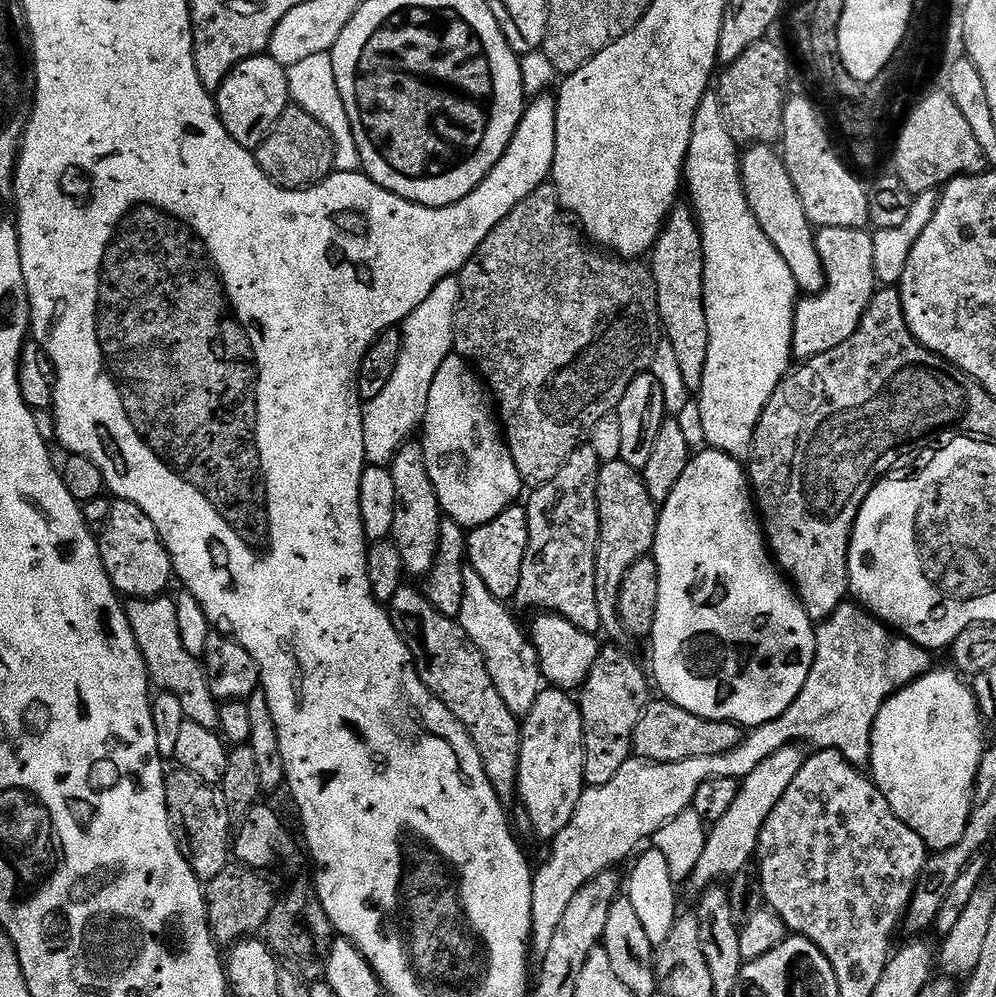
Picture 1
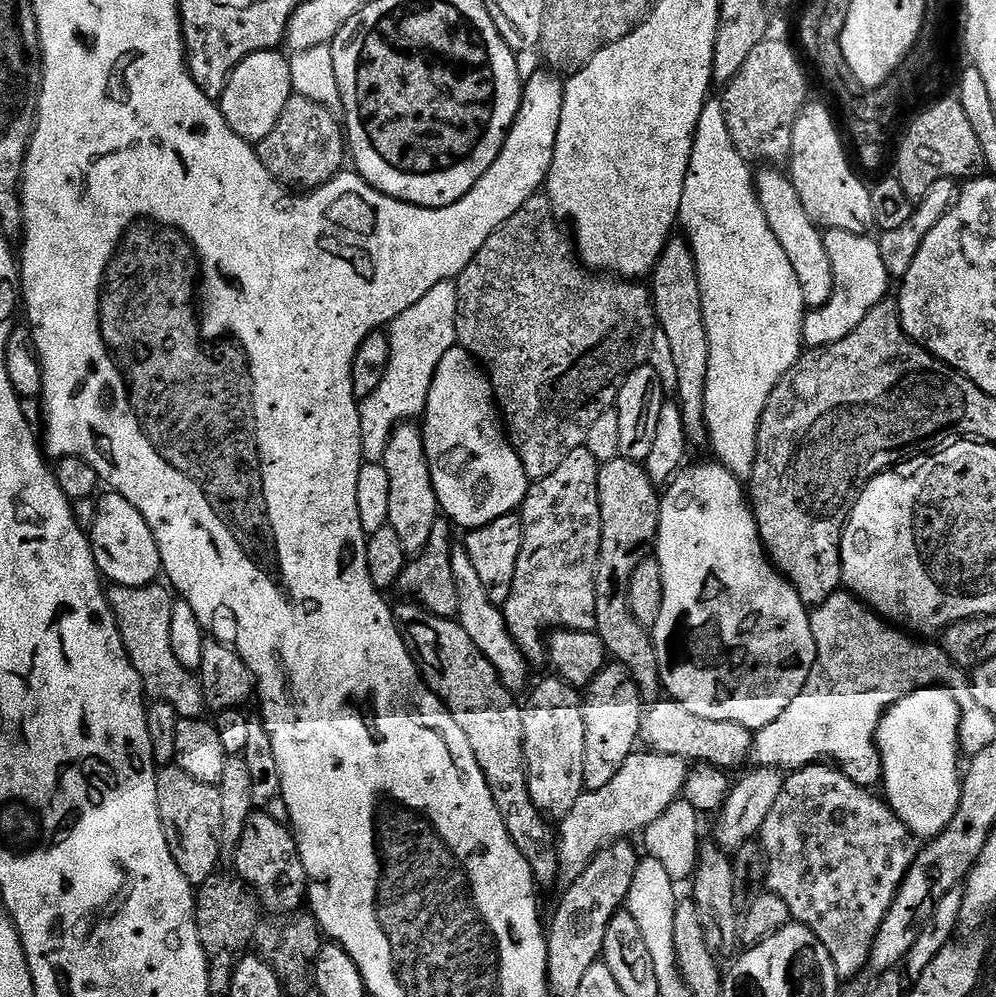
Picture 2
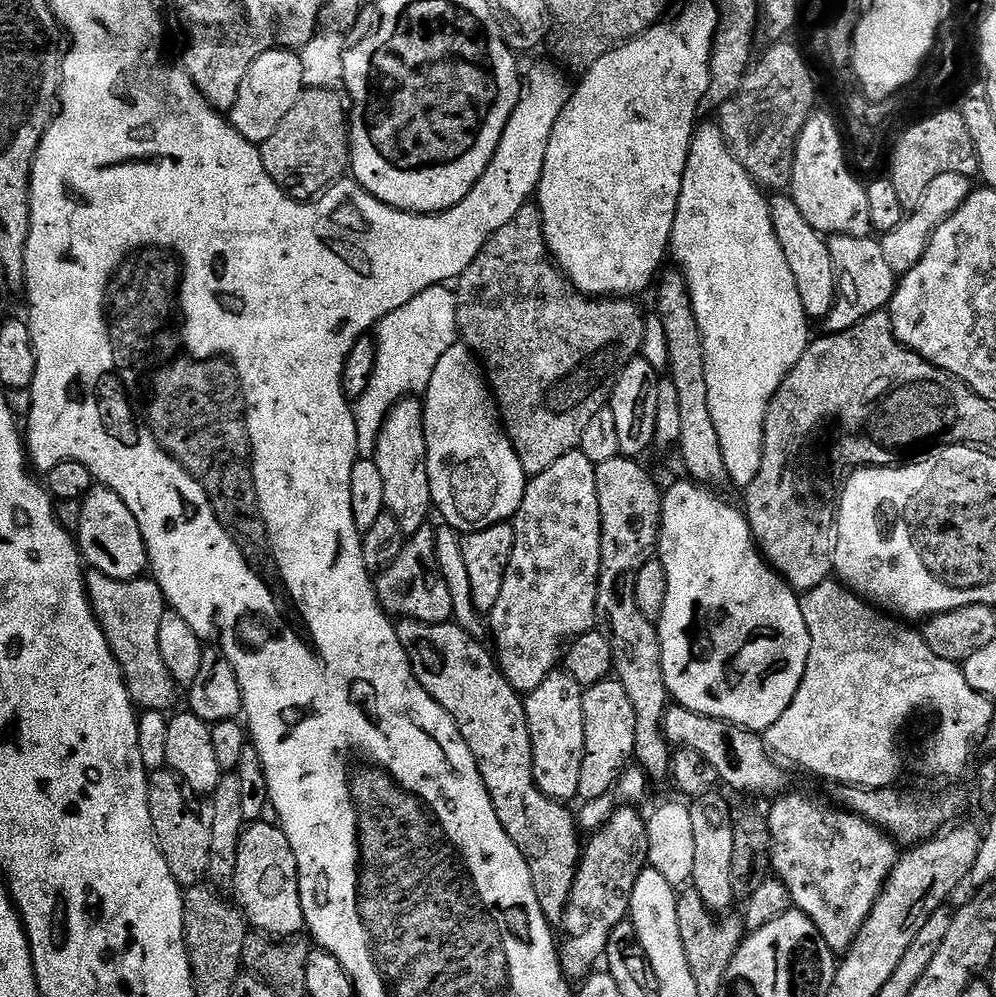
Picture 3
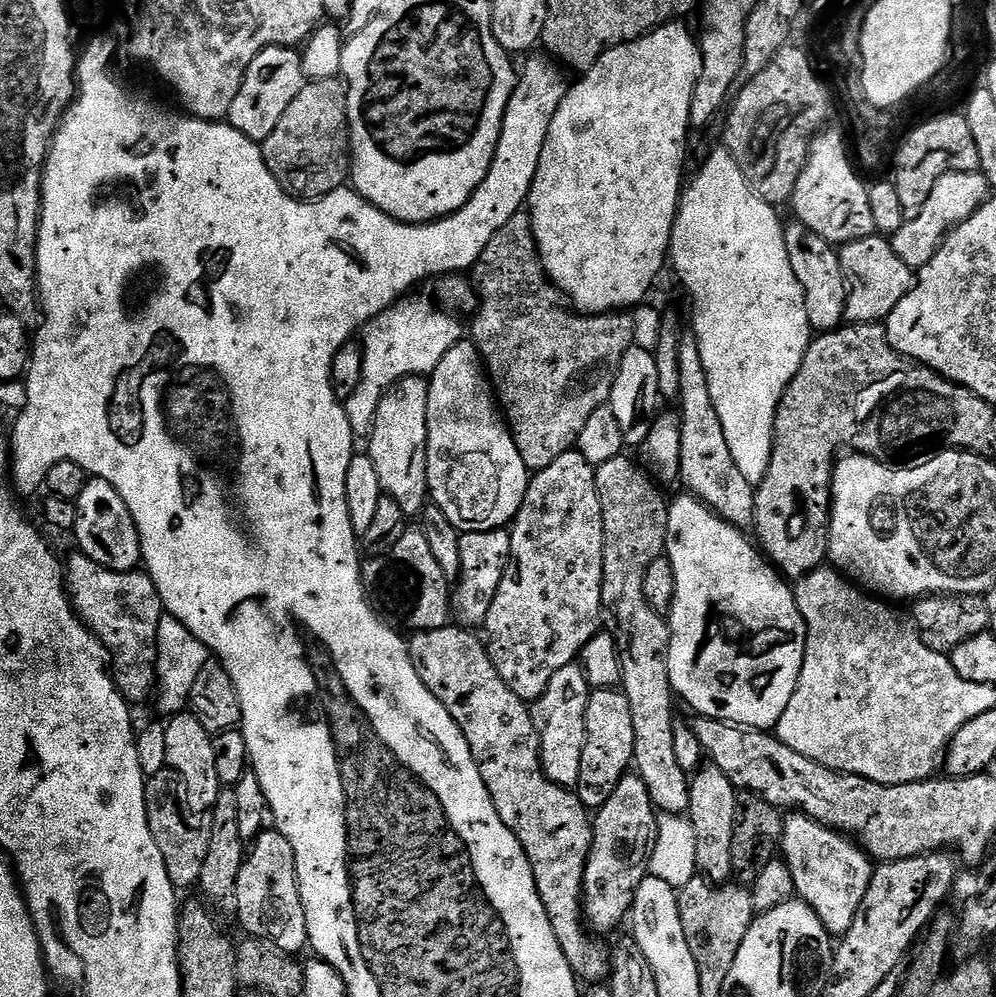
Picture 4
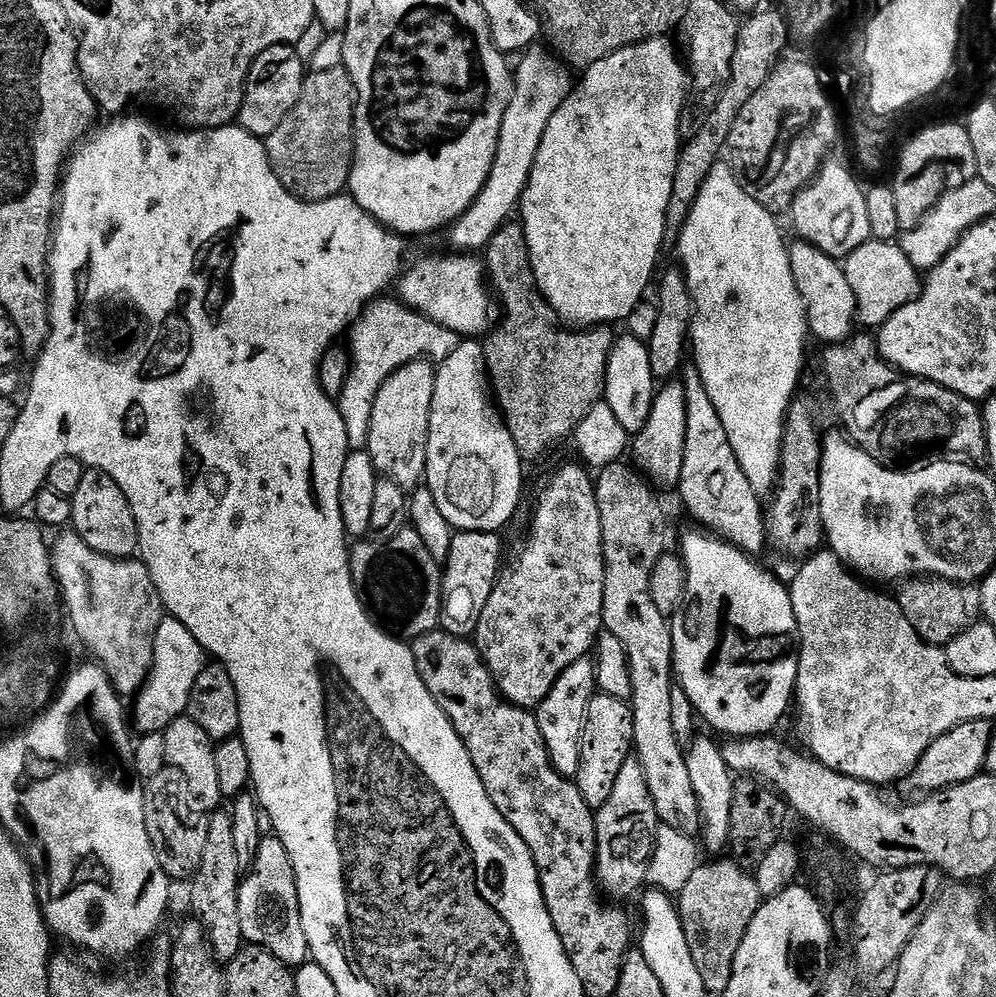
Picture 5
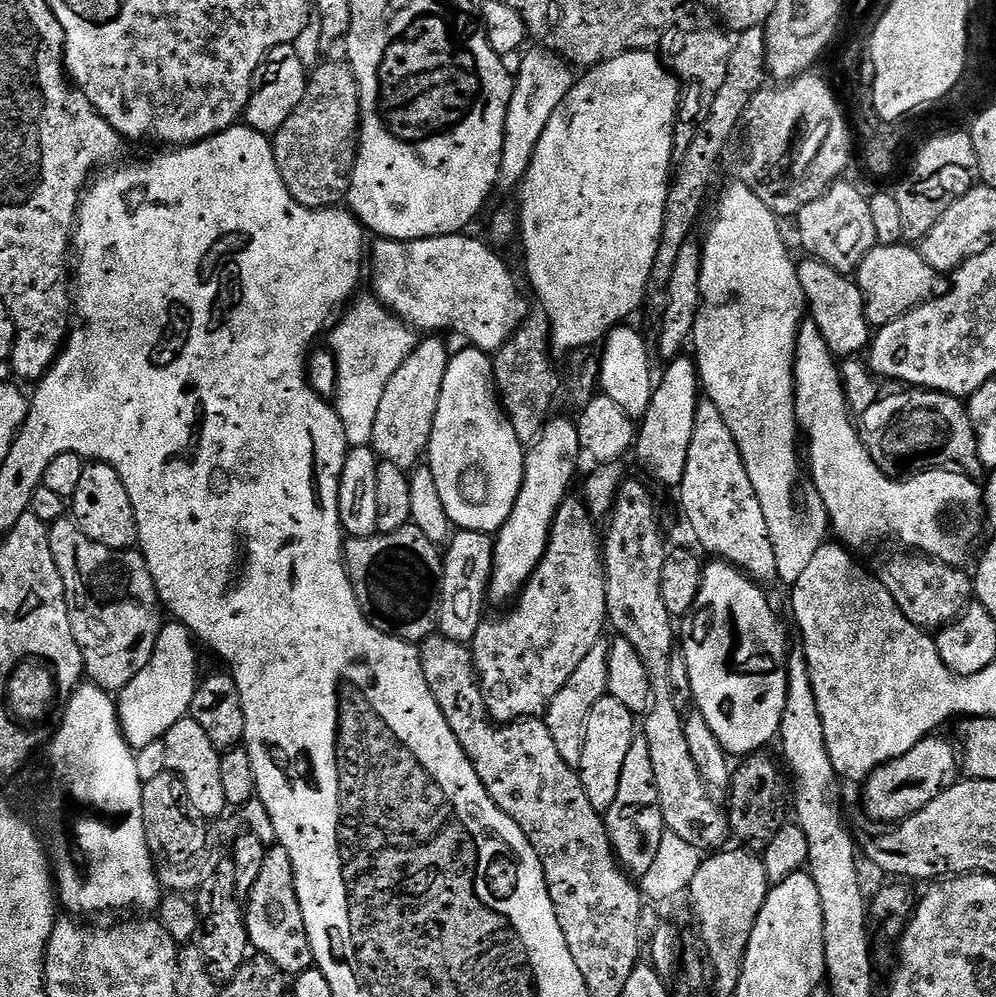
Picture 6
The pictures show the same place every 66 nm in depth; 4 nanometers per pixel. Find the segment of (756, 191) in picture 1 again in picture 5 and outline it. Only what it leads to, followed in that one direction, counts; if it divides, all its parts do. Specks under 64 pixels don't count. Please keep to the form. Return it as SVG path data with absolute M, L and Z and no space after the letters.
M797 239L795 243L796 245L788 248L788 257L790 258L790 270L794 270L794 282L798 286L798 294L802 294L802 302L808 319L808 331L815 339L817 336L821 340L821 345L840 344L853 335L852 324L857 323L854 290L850 290L850 282L846 282L844 269L834 258L822 254L822 250L818 250L818 246L807 244L804 240Z

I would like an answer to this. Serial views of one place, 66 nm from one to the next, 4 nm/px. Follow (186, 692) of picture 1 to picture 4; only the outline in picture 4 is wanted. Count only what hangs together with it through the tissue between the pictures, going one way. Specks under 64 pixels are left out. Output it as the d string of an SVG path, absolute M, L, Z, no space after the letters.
M76 550L73 551L73 556L66 560L66 584L70 589L72 603L83 623L91 628L97 638L104 643L104 648L108 651L110 657L110 671L116 681L116 689L124 696L129 705L136 706L140 704L148 695L153 695L154 689L157 687L158 681L156 679L156 639L158 638L158 622L160 617L165 615L164 604L158 598L158 590L154 586L152 579L148 577L148 573L143 570L135 572L115 572L114 570L106 570L106 566L98 566L98 562L94 562L90 558L86 558L83 552Z

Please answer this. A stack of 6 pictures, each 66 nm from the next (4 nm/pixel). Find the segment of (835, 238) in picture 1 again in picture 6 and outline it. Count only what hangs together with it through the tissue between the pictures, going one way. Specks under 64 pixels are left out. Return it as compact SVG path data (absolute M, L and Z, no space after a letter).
M904 242L877 244L870 249L862 258L860 267L856 269L854 279L864 296L868 323L876 330L894 322L894 318L914 310L919 304L925 304L938 292L937 272L928 265L926 258L922 258L922 254L915 247Z

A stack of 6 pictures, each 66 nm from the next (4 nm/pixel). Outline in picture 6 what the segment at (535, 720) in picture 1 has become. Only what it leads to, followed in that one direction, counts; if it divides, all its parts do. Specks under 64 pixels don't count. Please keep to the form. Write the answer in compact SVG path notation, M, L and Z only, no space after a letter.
M601 642L596 644L582 658L582 663L578 665L578 670L554 694L554 702L545 710L542 717L544 725L550 730L550 738L554 738L554 746L558 746L558 754L562 754L562 762L566 762L570 767L579 769L582 762L582 746L586 743L586 718L590 718L590 709L594 707L594 702L601 700L608 695L608 644Z

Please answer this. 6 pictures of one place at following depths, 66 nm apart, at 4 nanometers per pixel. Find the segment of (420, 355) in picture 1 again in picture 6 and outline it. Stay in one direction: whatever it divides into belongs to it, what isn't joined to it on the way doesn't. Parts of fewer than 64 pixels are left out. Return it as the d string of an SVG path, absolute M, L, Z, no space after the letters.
M367 295L353 299L335 321L336 329L335 324L331 329L330 350L338 362L338 390L334 407L340 416L349 448L366 448L371 445L374 414L378 402L382 402L382 390L386 382L394 378L394 370L398 370L398 366L410 358L418 343L417 329L389 312L375 295Z

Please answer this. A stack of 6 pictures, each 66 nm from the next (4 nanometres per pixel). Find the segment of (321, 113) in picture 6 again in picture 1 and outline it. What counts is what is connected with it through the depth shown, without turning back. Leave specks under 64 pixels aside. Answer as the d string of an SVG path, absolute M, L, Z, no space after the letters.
M289 106L278 118L260 147L255 149L256 165L268 175L279 188L311 188L332 175L336 162L336 148L328 131L306 110Z

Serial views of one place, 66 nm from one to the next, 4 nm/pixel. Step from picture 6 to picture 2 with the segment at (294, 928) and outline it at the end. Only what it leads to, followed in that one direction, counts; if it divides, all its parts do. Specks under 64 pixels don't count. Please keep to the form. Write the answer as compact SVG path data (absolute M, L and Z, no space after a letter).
M256 810L249 816L246 830L242 830L242 838L236 847L234 872L255 892L265 913L284 918L301 911L308 891L308 875L302 866L296 838L289 825L279 824L274 817L267 816L268 814L267 811Z

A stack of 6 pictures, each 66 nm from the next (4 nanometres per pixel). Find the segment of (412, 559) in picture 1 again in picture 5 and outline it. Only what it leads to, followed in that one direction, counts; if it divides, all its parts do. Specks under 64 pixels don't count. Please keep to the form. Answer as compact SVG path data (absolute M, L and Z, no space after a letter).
M431 359L415 360L413 364L402 366L378 390L374 398L374 410L370 410L370 430L368 431L367 454L374 462L377 473L390 479L402 489L415 490L421 487L428 470L428 439L430 438L430 406L434 402L436 368Z

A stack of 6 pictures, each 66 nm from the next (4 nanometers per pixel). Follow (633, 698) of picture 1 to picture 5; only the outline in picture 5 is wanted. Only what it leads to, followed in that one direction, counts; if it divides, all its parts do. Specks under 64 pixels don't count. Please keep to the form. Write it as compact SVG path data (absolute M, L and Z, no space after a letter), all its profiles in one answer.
M597 694L586 710L586 722L582 734L582 762L578 766L575 782L586 806L593 810L606 805L613 793L614 782L628 758L633 755L634 718L632 706L627 700Z

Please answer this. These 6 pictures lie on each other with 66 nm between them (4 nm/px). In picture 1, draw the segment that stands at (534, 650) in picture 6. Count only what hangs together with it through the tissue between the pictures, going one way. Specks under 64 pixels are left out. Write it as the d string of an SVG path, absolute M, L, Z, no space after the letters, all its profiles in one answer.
M585 442L566 458L562 470L550 478L541 488L531 493L526 511L528 514L528 545L526 558L522 558L522 576L518 578L518 590L514 597L517 609L536 608L540 612L553 612L578 626L584 632L600 632L598 618L598 594L594 590L596 569L596 543L600 537L600 515L596 501L596 487L601 460L594 454L591 443Z

